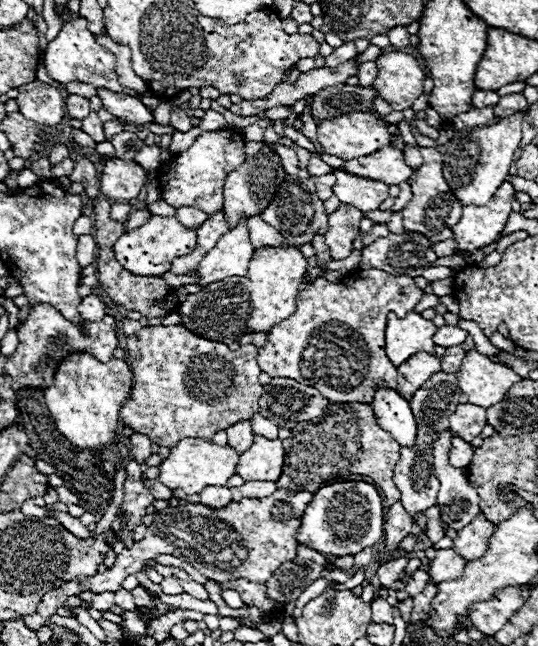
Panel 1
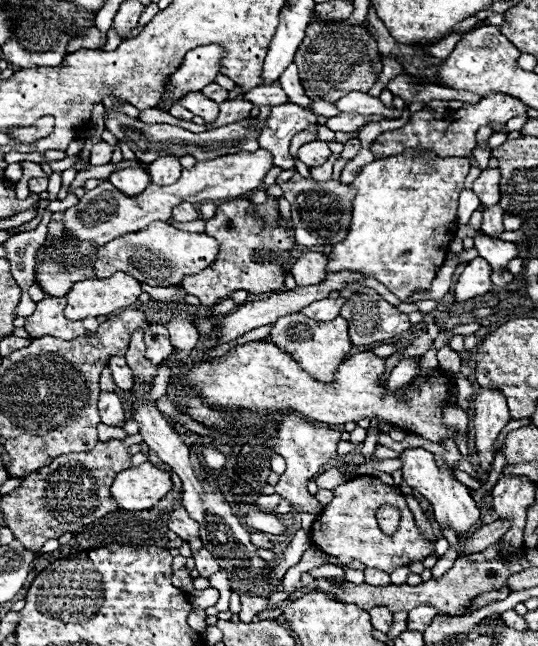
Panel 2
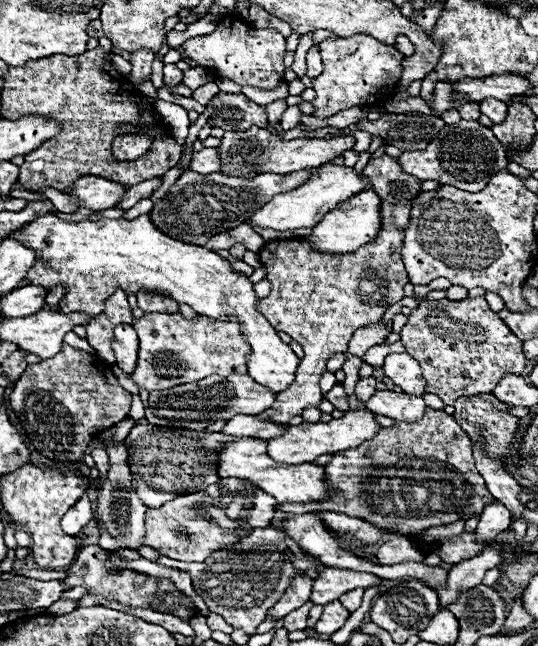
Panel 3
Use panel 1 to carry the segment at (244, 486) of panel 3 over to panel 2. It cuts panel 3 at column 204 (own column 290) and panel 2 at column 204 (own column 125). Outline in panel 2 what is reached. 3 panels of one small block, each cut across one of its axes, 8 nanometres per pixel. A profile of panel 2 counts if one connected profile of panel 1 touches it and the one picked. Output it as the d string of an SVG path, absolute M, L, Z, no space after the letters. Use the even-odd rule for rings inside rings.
M208 550L198 552L194 558L196 558L196 570L200 572L200 576L202 576L202 578L210 578L212 574L216 574L216 572L220 570L220 566L218 566L216 558L214 558Z

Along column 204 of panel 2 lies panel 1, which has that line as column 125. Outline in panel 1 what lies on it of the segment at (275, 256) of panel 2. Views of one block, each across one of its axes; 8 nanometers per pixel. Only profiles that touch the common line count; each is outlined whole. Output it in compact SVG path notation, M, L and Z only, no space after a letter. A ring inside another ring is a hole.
M100 200L102 204L96 204L94 212L94 238L98 244L98 256L96 256L96 268L98 268L98 280L100 286L106 290L106 294L116 302L122 304L126 310L136 310L146 318L164 318L168 314L172 314L178 308L178 294L176 288L168 286L160 276L136 276L132 272L128 272L124 266L118 264L116 256L114 256L114 244L116 240L126 232L124 222L120 220L112 220L110 218L110 202L108 200Z

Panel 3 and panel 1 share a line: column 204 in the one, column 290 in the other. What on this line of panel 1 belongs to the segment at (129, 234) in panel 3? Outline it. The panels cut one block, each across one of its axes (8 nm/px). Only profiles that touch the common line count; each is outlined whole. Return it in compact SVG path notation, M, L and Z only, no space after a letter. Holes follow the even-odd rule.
M258 248L254 252L254 260L250 262L246 276L218 280L214 284L208 284L206 288L200 288L198 292L190 294L188 300L178 306L178 312L182 316L180 324L200 338L224 342L224 344L238 342L240 336L244 336L248 332L268 332L274 324L290 318L296 312L296 296L300 292L302 276L306 274L306 266L308 266L308 262L300 254L298 248Z

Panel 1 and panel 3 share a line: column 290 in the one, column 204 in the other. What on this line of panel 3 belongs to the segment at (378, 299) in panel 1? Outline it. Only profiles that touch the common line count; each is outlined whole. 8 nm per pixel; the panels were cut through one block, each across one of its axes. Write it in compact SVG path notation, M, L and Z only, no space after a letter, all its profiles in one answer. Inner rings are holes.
M150 312L144 314L140 320L136 320L134 328L140 338L140 348L138 348L138 366L130 376L138 386L146 384L146 374L142 374L142 370L170 370L170 386L198 382L212 374L220 376L248 374L250 346L244 340L240 332L240 322L234 316L230 316L228 320L216 320L200 314L196 318L184 318L180 312L174 314ZM170 356L186 356L186 366L184 362L182 366L180 362L176 364Z

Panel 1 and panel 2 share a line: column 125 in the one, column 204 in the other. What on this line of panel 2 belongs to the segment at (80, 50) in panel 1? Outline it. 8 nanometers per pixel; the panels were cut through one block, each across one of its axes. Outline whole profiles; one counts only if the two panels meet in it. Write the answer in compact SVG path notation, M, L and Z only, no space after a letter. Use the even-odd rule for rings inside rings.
M216 82L208 84L208 88L204 88L202 92L204 92L204 96L208 96L210 100L216 100L218 104L222 104L228 98L228 90L224 90L222 86L218 86Z

